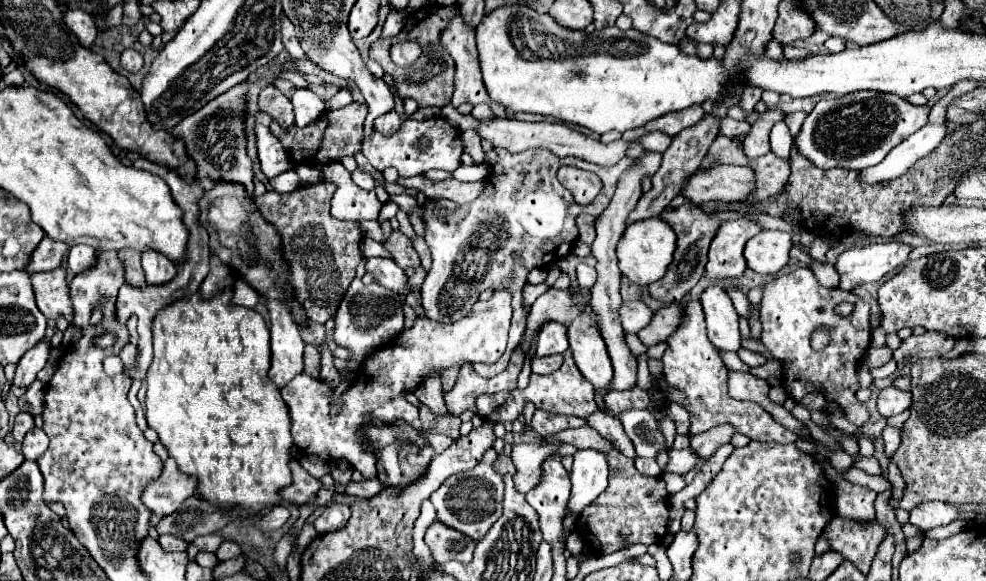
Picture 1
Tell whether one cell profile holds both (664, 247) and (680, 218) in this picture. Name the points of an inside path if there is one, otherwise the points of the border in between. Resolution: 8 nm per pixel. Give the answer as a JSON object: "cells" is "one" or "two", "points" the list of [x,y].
{"cells":"two","points":[[658,217],[660,218],[660,220],[667,222],[668,226],[671,226],[672,230],[674,230],[675,232]]}

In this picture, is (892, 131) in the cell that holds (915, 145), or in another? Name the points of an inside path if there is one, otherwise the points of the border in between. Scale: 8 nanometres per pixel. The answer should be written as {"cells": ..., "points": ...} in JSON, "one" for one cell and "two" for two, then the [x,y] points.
{"cells":"two","points":[[859,171],[882,162],[898,144],[907,140],[929,122]]}

